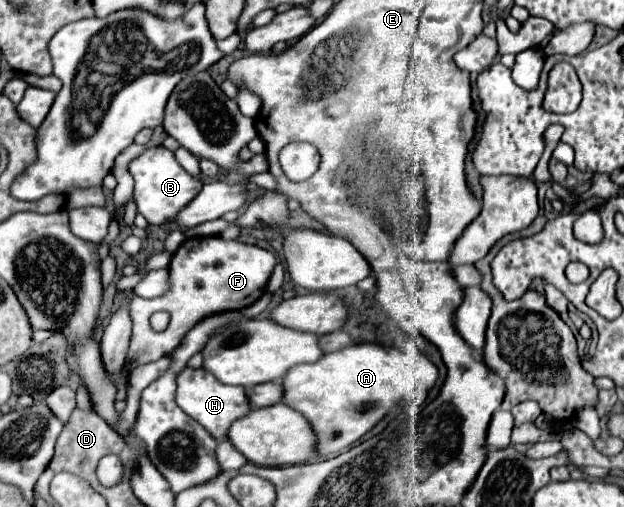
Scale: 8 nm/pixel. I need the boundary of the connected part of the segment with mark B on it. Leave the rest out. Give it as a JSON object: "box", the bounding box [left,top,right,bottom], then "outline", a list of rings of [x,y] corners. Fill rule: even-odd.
{"box":[128,146,202,224],"outline":[[[150,146],[138,158],[128,164],[130,174],[134,176],[134,200],[148,224],[166,224],[190,202],[190,198],[202,190],[202,180],[190,176],[174,158],[174,154],[164,146]]]}

